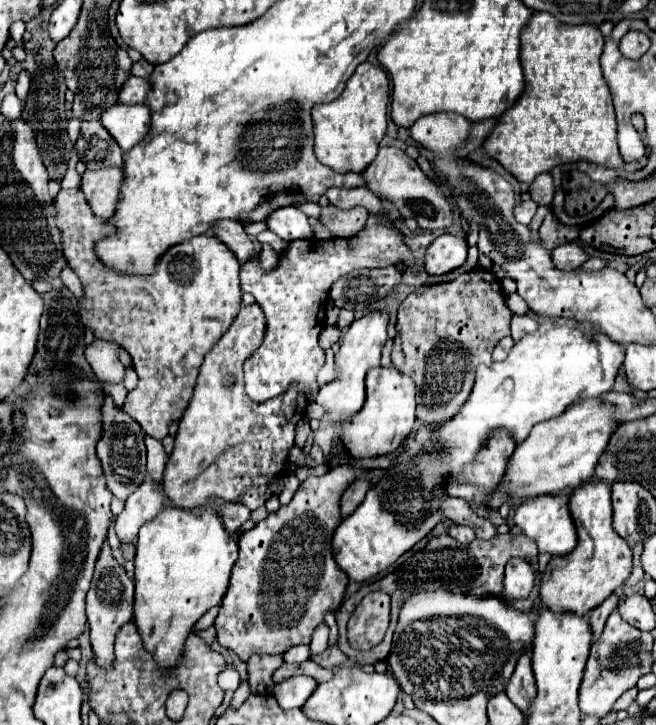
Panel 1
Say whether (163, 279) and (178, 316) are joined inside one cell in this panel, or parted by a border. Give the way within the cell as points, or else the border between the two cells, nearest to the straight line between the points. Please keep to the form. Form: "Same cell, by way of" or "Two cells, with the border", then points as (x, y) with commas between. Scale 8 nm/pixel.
Same cell, by way of (173, 297)

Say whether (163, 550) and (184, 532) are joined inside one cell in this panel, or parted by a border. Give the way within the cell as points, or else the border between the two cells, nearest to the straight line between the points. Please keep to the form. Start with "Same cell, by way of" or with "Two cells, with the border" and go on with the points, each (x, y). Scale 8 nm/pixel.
Same cell, by way of (174, 541)

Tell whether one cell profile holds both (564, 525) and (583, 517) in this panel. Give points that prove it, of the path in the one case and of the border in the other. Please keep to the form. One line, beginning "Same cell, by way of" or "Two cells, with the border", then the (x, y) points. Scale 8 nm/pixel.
Two cells, with the border (552, 556), (563, 556), (569, 554), (577, 546), (578, 543), (578, 533), (571, 513), (571, 496)

